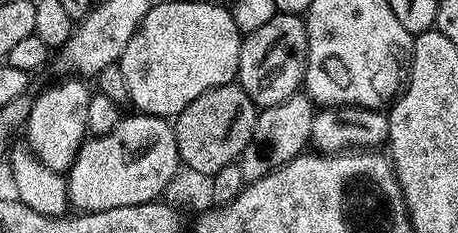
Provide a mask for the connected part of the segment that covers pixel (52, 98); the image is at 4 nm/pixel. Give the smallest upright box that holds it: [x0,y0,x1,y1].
[26,78,93,173]

